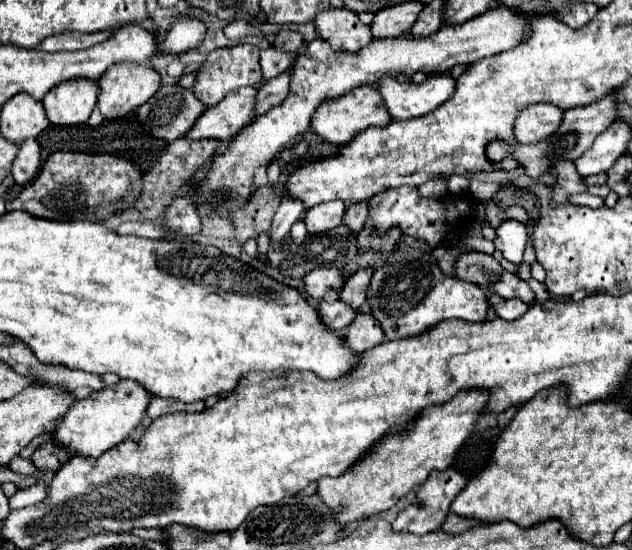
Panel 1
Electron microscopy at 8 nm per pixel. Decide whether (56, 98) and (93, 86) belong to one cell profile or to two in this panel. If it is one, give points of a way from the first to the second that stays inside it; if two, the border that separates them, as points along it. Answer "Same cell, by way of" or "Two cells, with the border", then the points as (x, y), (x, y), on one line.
Same cell, by way of (74, 101)

